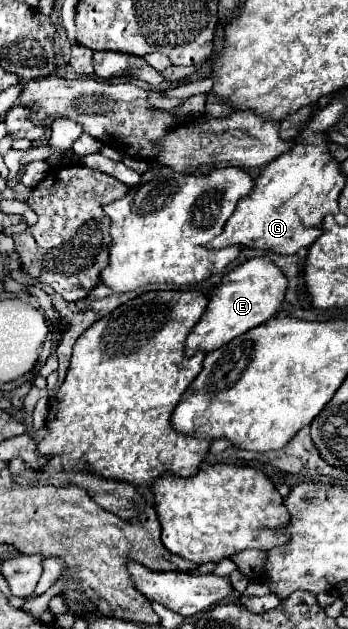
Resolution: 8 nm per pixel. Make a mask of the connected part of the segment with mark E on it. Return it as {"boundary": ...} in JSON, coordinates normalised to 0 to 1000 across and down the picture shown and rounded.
{"boundary":[[[739,409],[681,421],[629,447],[629,453],[601,469],[589,498],[578,501],[572,514],[555,520],[555,526],[532,542],[532,564],[555,568],[566,558],[583,561],[618,558],[647,545],[658,545],[664,539],[761,514],[807,488],[819,459],[825,459],[825,440],[767,409]]]}

